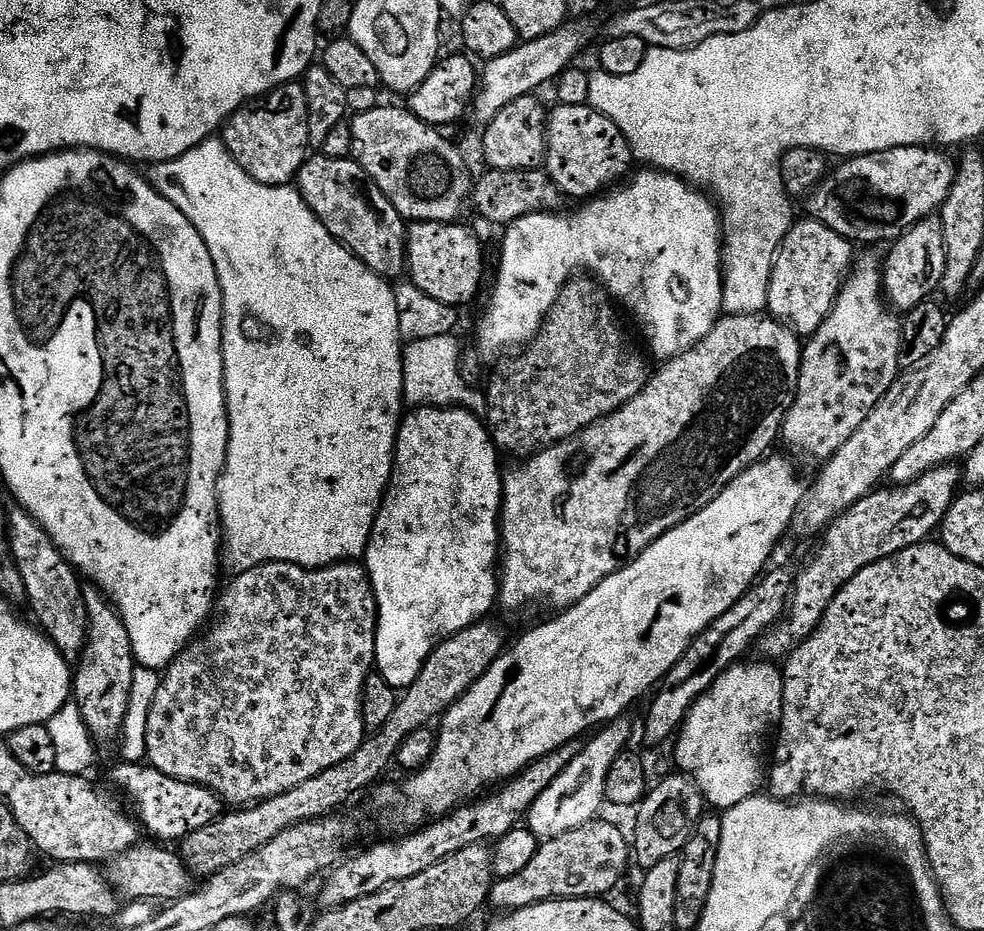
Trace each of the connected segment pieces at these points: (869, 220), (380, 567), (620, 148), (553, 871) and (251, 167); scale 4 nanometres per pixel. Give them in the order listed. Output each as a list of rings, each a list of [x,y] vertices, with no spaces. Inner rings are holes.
[[[932,146],[891,148],[837,163],[838,174],[829,171],[830,182],[827,183],[832,194],[838,194],[842,200],[836,204],[830,196],[818,198],[826,200],[826,214],[818,214],[818,219],[839,236],[845,236],[857,245],[899,240],[908,229],[939,210],[952,191],[957,169],[952,168],[951,162],[942,153],[935,151],[940,150]]]
[[[421,408],[419,410],[413,411],[411,413],[413,416],[405,415],[400,422],[400,432],[396,435],[396,454],[392,462],[392,479],[388,481],[388,490],[384,494],[384,499],[380,501],[380,509],[376,512],[376,521],[372,527],[372,533],[368,539],[368,547],[364,549],[364,554],[362,557],[363,567],[366,569],[366,575],[368,577],[368,583],[372,586],[372,598],[374,601],[374,607],[376,610],[376,654],[374,657],[374,668],[378,673],[378,676],[384,679],[391,688],[395,690],[403,690],[409,688],[410,685],[414,682],[414,678],[418,678],[418,674],[422,670],[424,665],[424,660],[435,650],[437,644],[441,640],[450,637],[455,634],[455,632],[461,632],[466,630],[472,624],[483,621],[484,616],[488,611],[491,610],[492,604],[497,603],[498,600],[498,576],[494,571],[492,573],[492,567],[497,567],[498,564],[498,539],[499,539],[499,529],[498,529],[498,513],[502,503],[502,467],[496,461],[496,455],[498,455],[497,449],[494,447],[491,439],[490,433],[482,423],[481,417],[474,416],[470,412],[465,412],[462,408],[446,409],[446,408]]]
[[[557,103],[555,107],[546,116],[546,151],[542,164],[548,177],[559,186],[565,197],[587,197],[599,193],[604,180],[622,175],[628,163],[633,163],[634,157],[624,143],[624,135],[614,126],[614,122],[587,103]]]
[[[597,818],[592,820],[589,824],[583,824],[582,826],[578,826],[574,830],[570,830],[566,834],[558,834],[558,838],[554,838],[553,840],[543,841],[537,847],[536,853],[532,858],[530,858],[530,862],[527,863],[525,867],[518,873],[514,874],[510,878],[506,878],[505,880],[496,880],[493,883],[490,889],[490,904],[493,904],[496,908],[504,908],[500,910],[515,910],[518,908],[529,908],[531,904],[540,904],[543,900],[567,900],[569,898],[604,898],[607,897],[607,892],[611,890],[612,887],[617,887],[621,883],[618,878],[618,874],[584,874],[584,844],[592,844],[592,848],[594,848],[594,852],[598,852],[600,854],[600,858],[602,858],[602,854],[606,854],[606,862],[610,862],[610,866],[614,866],[614,864],[622,864],[622,862],[630,862],[630,840],[627,835],[624,836],[619,832],[618,829],[615,828],[612,824],[607,824],[603,818]]]
[[[296,82],[281,84],[279,88],[243,104],[224,121],[222,139],[234,162],[238,162],[238,166],[260,184],[269,183],[273,179],[272,172],[299,172],[306,159],[304,147],[310,144],[308,103],[303,87]]]

